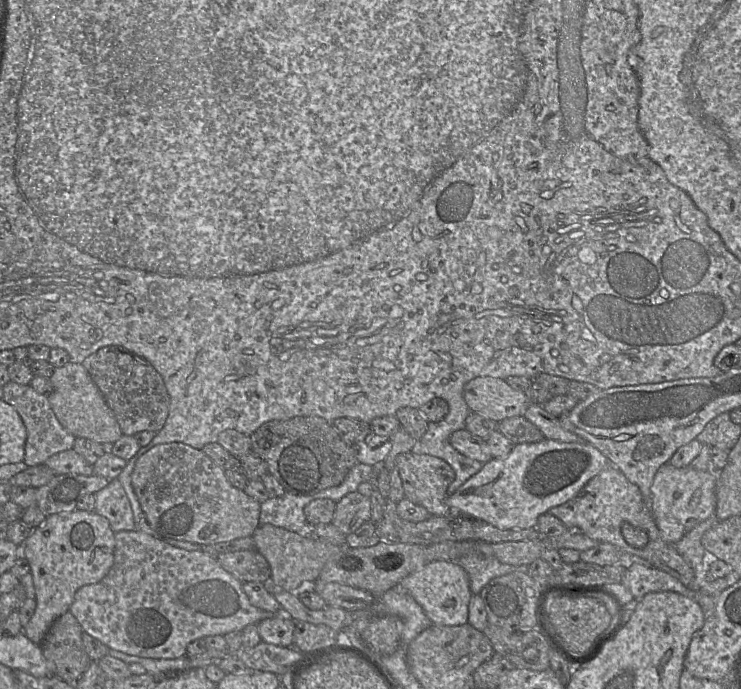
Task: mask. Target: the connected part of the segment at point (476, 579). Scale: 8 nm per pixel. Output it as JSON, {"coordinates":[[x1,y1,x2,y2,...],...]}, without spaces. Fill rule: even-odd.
{"coordinates":[[465,556,454,562,467,572,472,594,480,594,492,579,519,569,513,565,504,564,495,557]]}

